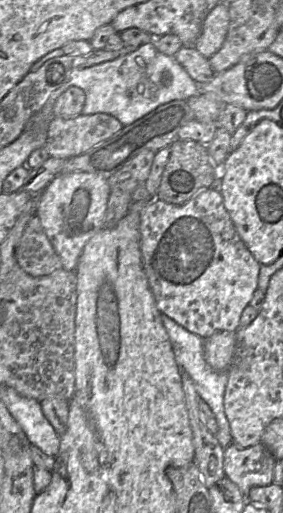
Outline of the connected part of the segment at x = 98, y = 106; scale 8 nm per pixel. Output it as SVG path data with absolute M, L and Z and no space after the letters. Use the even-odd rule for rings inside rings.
M148 42L114 60L84 69L74 69L69 79L52 92L45 106L30 119L27 129L34 129L39 124L40 129L47 129L49 121L53 118L52 110L57 98L72 86L79 87L85 93L82 115L108 114L118 119L123 127L163 104L175 100L186 101L199 93L199 84L188 75L174 56L160 53L153 42ZM164 72L170 74L168 86L163 86L161 82L161 75Z

